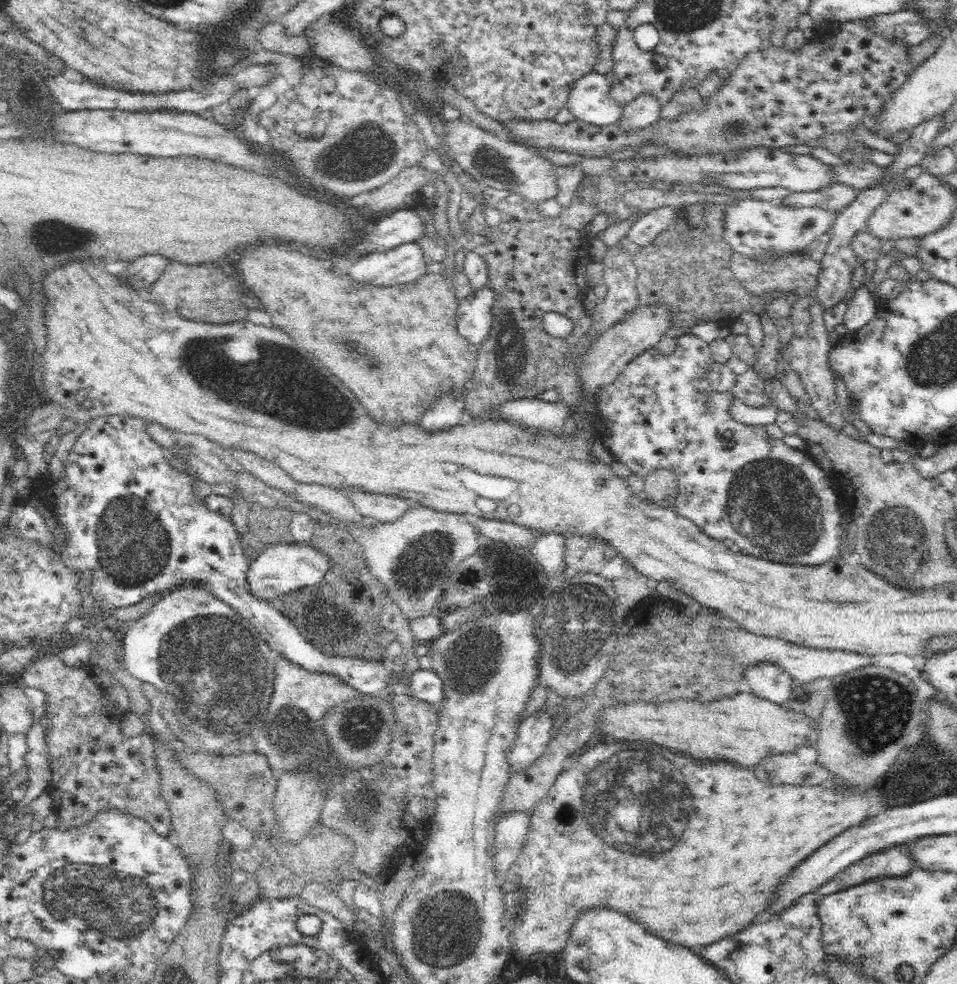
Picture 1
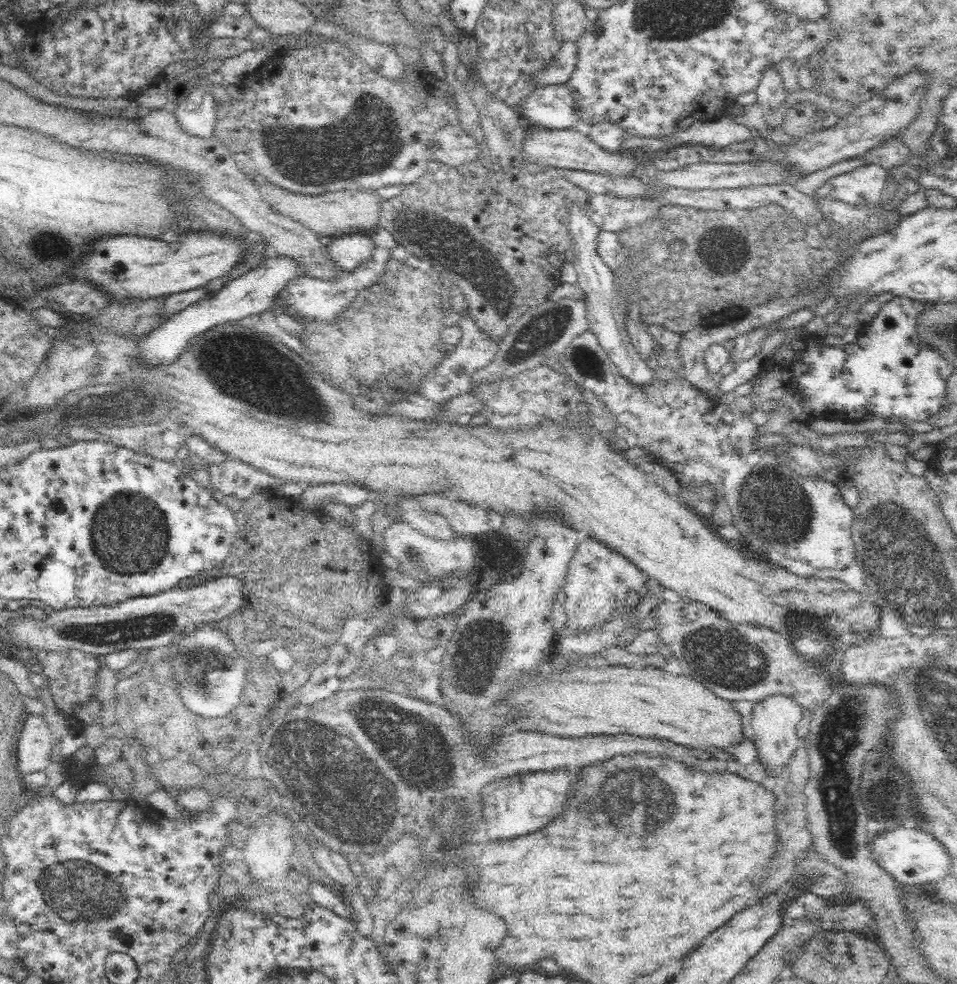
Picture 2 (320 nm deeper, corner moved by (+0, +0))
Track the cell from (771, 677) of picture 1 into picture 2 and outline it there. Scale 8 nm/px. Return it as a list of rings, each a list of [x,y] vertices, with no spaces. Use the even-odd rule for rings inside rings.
[[[772,694],[754,703],[751,724],[748,726],[750,738],[756,746],[757,759],[770,770],[770,776],[784,769],[794,756],[797,748],[797,724],[803,716],[803,707],[792,696]]]

